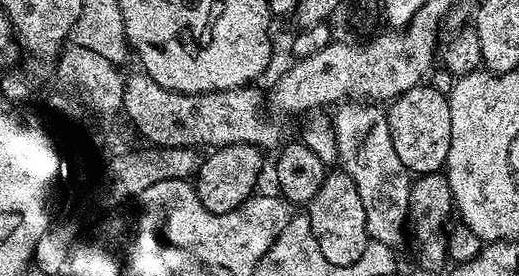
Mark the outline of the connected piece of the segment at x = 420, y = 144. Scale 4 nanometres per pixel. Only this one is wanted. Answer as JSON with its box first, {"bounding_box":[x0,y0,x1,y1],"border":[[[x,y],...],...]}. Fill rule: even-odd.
{"bounding_box":[386,83,452,175],"border":[[[421,83],[391,100],[388,107],[386,118],[392,131],[392,147],[396,147],[400,163],[414,175],[439,172],[448,159],[448,147],[452,147],[449,96],[436,91],[429,83]]]}

